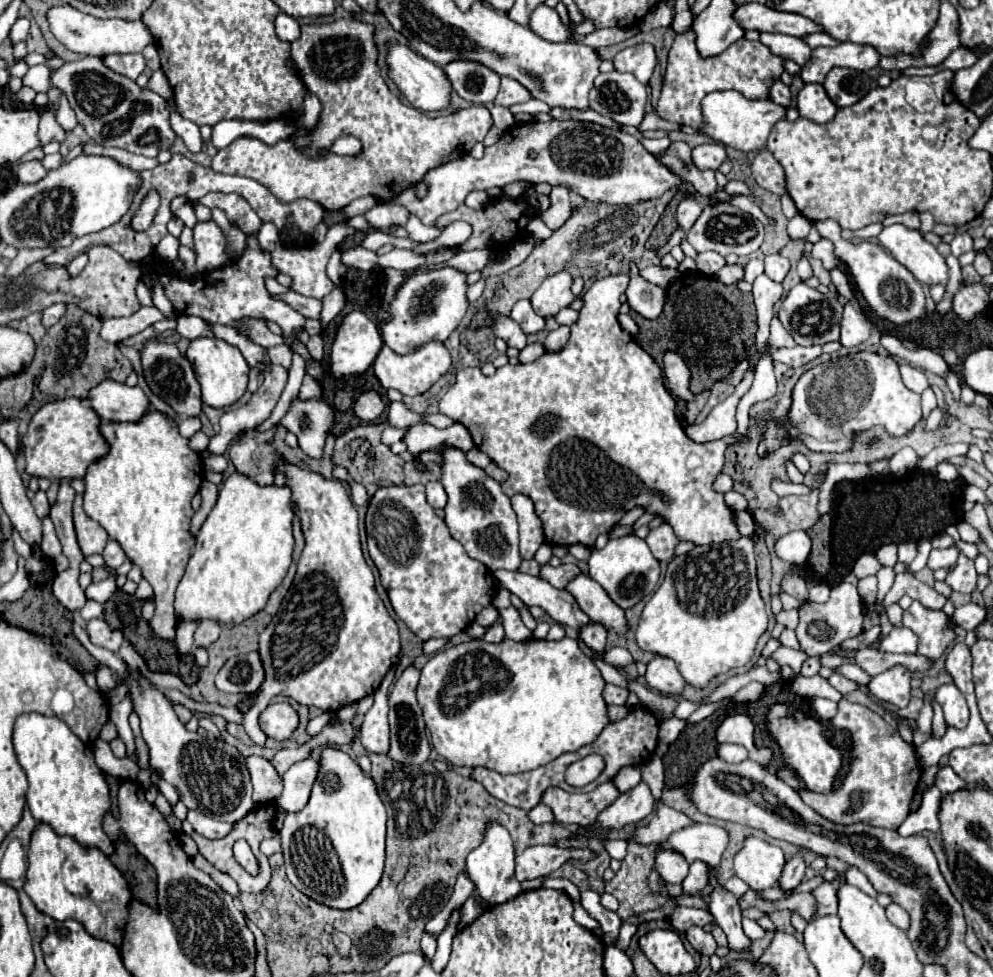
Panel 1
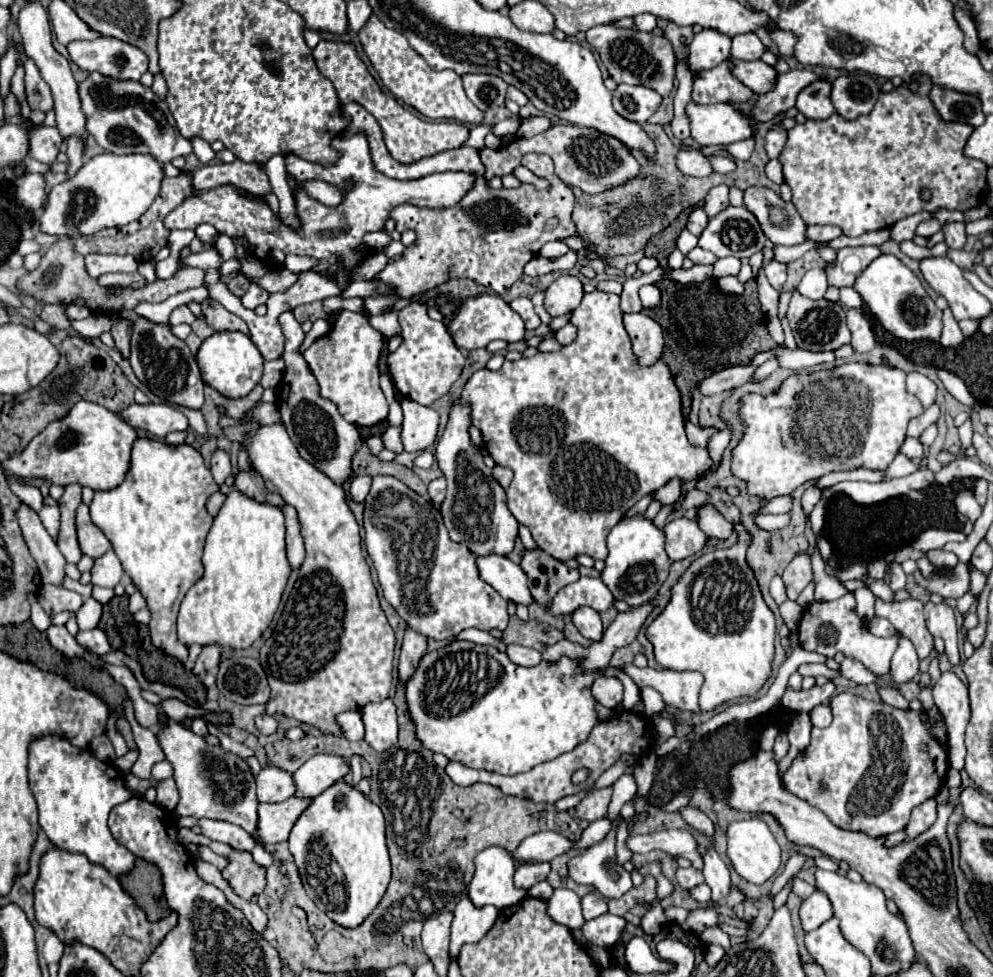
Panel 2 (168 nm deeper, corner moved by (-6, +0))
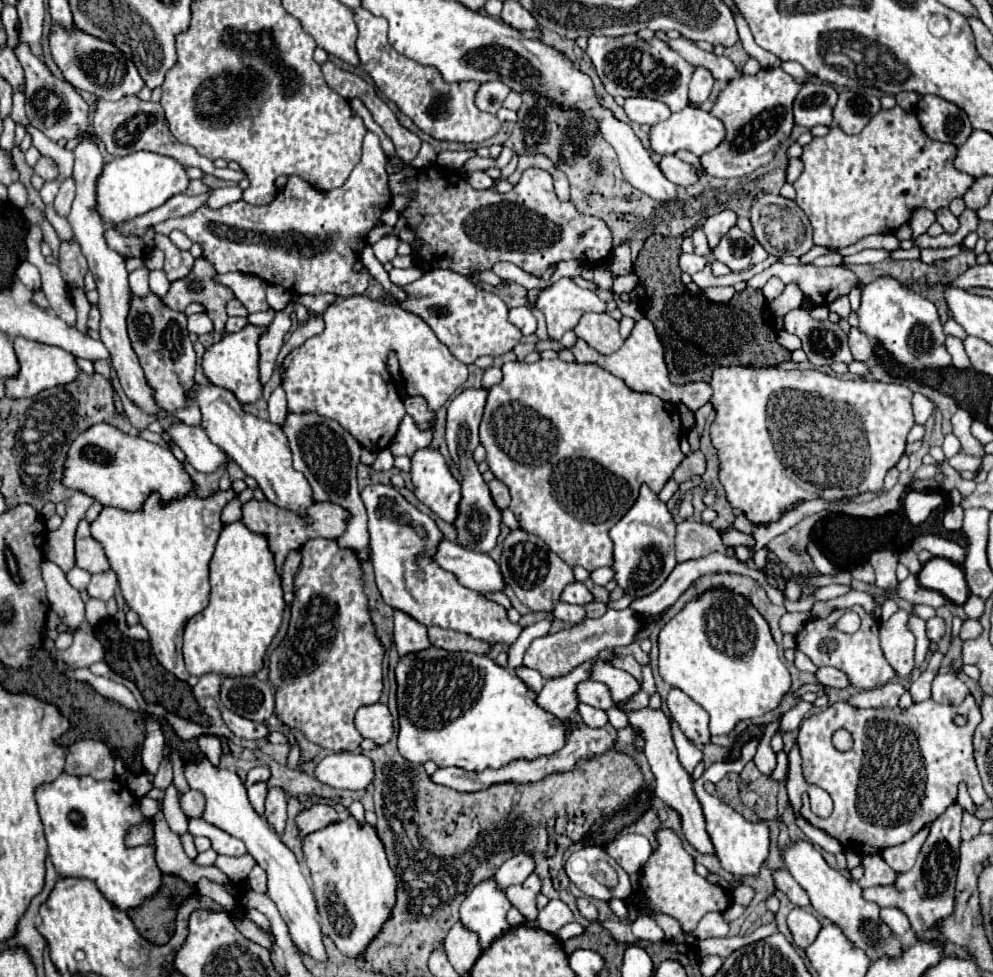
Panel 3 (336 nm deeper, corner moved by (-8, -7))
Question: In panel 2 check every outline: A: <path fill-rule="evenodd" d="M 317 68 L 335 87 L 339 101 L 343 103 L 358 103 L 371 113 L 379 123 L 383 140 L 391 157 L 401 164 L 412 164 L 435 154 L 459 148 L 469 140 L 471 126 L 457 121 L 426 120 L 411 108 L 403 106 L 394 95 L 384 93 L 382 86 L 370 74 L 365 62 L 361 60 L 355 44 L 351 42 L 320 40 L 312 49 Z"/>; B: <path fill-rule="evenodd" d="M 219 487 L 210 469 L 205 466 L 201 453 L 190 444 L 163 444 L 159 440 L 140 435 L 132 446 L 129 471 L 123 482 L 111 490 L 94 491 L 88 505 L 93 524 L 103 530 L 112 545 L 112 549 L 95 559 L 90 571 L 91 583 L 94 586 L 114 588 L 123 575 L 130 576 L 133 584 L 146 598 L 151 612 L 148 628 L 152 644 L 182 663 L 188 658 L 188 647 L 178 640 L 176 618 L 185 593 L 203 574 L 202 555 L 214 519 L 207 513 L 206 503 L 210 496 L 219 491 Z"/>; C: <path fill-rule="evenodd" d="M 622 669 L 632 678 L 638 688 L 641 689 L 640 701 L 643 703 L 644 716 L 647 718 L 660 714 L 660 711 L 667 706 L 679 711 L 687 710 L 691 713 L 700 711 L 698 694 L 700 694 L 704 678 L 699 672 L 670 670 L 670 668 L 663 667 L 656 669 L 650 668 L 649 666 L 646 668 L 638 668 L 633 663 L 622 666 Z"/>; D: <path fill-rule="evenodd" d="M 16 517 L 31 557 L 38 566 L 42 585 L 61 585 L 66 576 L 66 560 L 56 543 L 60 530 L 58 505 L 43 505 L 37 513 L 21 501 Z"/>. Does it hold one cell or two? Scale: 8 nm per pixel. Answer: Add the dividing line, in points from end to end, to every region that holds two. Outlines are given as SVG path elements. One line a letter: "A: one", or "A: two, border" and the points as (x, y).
A: one
B: two, border (112, 549), (120, 562), (126, 574)
C: two, border (641, 689), (645, 686), (652, 687), (662, 698), (666, 706)
D: two, border (38, 512), (42, 525), (55, 540)

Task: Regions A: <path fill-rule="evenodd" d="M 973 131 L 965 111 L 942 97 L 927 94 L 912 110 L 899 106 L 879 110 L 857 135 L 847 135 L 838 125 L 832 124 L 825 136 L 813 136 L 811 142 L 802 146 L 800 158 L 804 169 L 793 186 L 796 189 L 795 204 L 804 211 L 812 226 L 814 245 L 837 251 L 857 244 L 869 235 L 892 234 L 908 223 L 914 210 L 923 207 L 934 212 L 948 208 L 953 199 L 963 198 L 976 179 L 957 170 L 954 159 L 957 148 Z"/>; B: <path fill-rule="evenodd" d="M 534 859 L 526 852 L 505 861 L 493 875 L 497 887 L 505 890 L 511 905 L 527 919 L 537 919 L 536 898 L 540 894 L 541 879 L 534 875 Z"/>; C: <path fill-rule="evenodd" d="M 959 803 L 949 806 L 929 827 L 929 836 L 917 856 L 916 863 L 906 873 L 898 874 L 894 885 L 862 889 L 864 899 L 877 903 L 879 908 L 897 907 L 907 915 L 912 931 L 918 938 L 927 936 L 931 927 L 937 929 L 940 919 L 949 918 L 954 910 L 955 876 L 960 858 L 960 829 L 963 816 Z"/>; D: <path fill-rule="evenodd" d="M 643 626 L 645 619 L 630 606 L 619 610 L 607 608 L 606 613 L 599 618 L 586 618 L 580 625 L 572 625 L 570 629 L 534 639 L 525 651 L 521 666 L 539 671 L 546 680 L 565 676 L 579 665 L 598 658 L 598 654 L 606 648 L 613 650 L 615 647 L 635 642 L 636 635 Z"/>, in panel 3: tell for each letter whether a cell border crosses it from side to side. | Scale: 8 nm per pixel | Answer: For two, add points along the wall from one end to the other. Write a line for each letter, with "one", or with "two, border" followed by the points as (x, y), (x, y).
A: two, border (913, 109), (920, 128), (930, 138), (949, 142), (956, 148)
B: two, border (533, 874), (531, 873), (521, 882), (513, 884), (505, 890)
C: one
D: one

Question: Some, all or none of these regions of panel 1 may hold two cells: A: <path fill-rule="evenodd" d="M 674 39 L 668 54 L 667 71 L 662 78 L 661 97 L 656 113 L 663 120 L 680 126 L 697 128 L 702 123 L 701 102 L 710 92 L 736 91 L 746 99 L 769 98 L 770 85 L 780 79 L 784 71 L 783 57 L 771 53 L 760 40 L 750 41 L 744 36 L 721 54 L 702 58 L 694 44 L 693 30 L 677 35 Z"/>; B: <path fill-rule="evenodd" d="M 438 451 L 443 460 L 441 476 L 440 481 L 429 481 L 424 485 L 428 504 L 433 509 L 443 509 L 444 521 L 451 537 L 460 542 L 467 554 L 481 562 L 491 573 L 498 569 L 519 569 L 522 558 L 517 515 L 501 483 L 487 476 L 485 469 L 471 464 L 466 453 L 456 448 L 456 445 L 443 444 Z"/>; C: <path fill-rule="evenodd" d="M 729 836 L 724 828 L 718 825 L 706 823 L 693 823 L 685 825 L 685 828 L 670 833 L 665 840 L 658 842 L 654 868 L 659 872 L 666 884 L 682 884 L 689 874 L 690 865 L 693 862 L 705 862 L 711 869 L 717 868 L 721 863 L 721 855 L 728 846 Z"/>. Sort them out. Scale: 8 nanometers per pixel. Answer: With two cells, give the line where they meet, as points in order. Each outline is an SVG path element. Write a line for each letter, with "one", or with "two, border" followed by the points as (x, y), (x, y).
A: one
B: two, border (440, 480), (445, 492), (445, 505), (443, 508)
C: two, border (659, 850), (674, 851), (690, 864)

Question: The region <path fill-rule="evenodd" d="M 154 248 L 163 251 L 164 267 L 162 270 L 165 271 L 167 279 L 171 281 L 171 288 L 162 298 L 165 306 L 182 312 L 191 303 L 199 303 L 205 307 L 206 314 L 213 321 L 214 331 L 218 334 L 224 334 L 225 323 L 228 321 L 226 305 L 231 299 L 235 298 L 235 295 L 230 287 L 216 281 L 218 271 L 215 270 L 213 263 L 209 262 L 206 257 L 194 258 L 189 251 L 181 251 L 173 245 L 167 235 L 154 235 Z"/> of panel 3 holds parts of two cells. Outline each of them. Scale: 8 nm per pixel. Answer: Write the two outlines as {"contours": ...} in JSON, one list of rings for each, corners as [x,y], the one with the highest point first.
{"contours":[[[[154,235],[154,248],[163,251],[165,275],[169,281],[178,281],[186,277],[193,269],[195,258],[189,251],[181,251],[173,245],[167,235]]],[[[206,257],[195,258],[191,272],[178,281],[171,282],[171,288],[162,298],[165,306],[175,311],[185,311],[191,303],[205,307],[206,314],[214,323],[214,331],[224,334],[228,321],[227,303],[235,298],[230,287],[216,281],[218,271]]]]}

